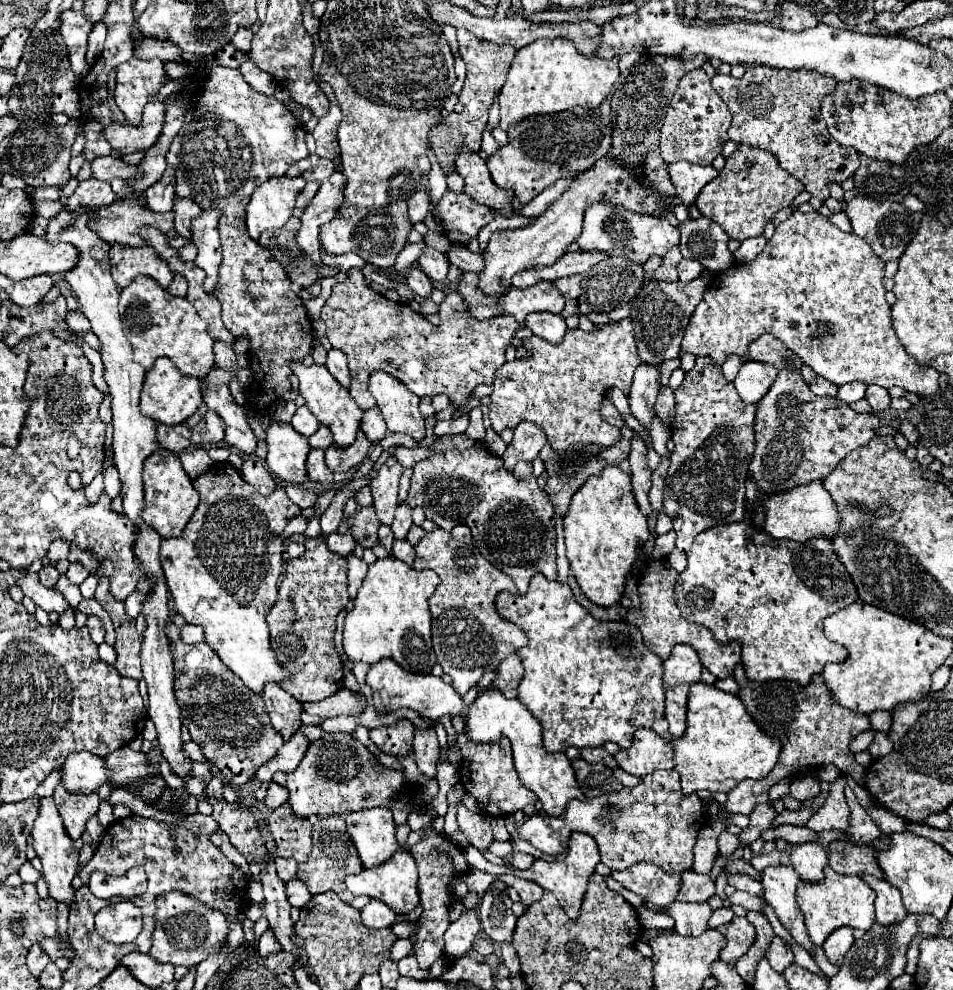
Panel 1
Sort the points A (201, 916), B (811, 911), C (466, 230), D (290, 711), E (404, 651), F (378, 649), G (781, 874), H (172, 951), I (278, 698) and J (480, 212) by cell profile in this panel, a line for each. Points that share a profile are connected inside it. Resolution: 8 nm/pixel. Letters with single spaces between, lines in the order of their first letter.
A H
B
C J
D I
E F
G

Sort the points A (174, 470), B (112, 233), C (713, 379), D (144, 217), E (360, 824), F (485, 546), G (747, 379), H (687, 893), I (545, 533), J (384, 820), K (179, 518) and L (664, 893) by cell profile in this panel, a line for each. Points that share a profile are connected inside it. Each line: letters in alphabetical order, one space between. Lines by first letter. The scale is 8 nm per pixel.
A K
B D
C
E J
F I
G
H
L

